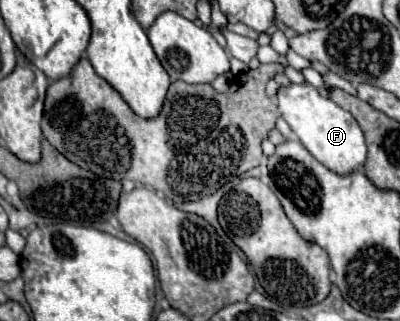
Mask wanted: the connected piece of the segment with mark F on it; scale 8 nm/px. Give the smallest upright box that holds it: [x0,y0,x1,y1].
[278,84,366,176]

